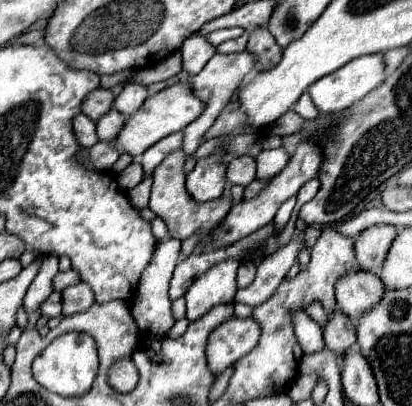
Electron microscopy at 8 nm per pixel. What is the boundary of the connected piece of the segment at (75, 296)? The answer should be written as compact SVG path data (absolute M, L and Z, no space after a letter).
M76 283L62 291L62 315L86 311L94 303L94 293L88 283Z

